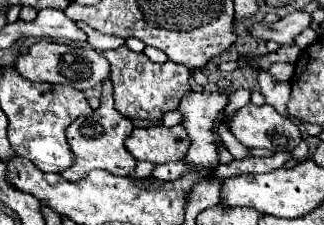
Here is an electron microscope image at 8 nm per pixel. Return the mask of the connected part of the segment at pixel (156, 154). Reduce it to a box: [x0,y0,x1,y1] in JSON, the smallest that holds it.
[126,124,190,164]

